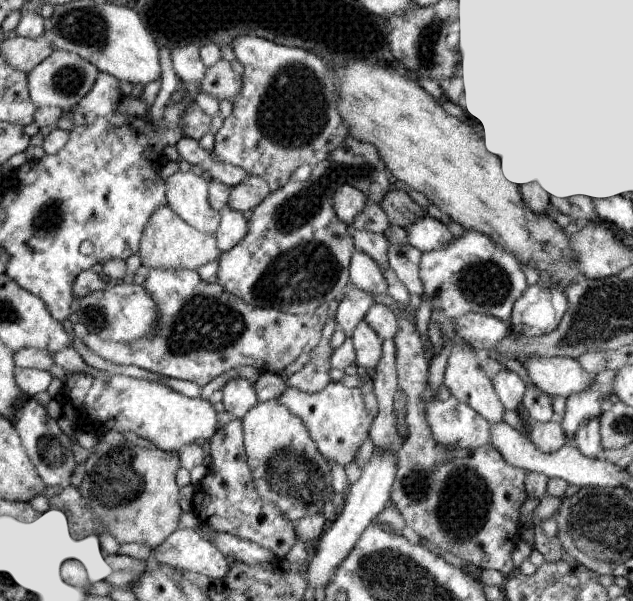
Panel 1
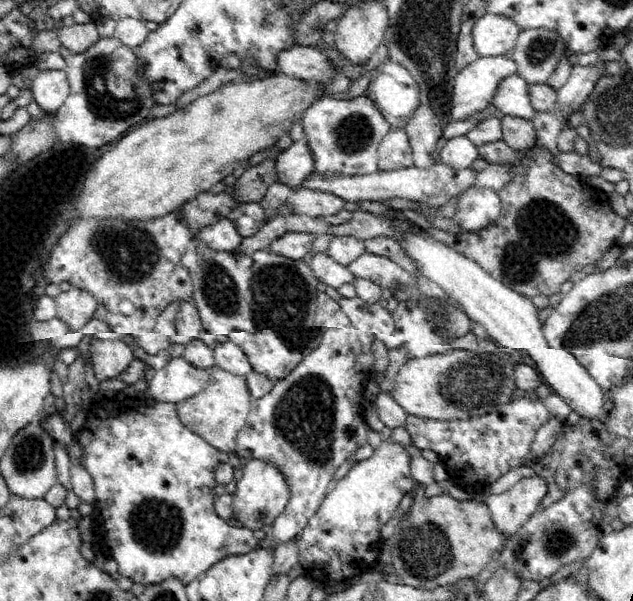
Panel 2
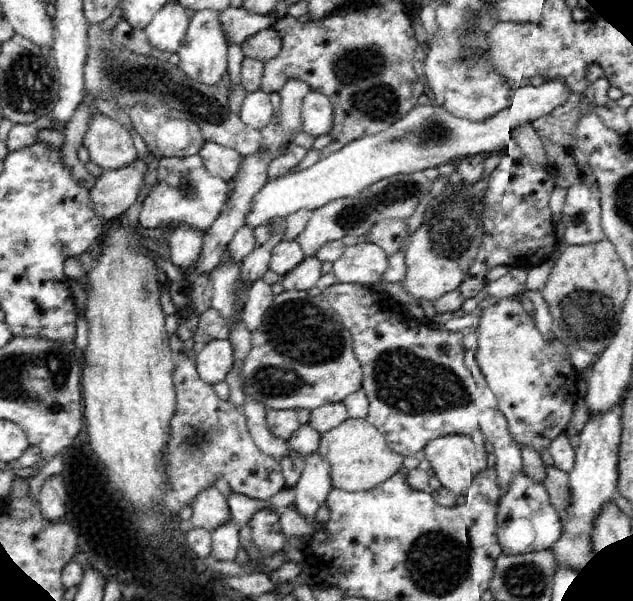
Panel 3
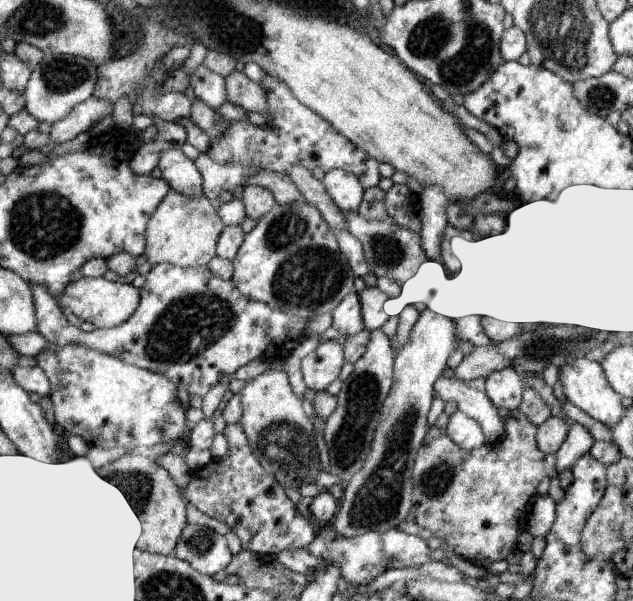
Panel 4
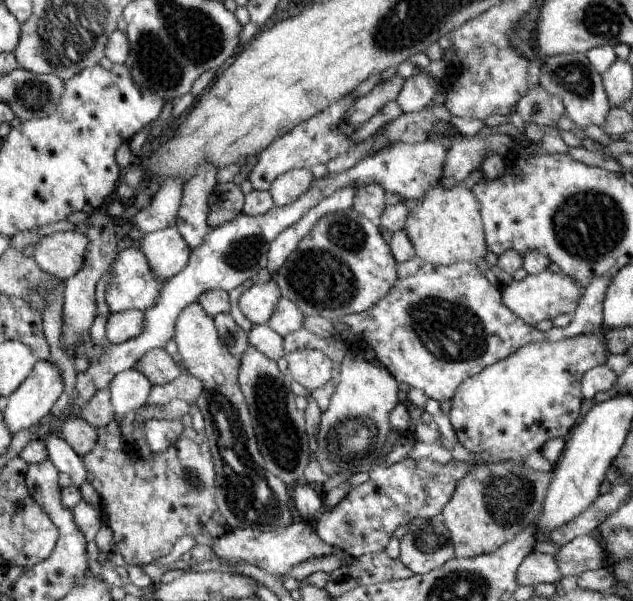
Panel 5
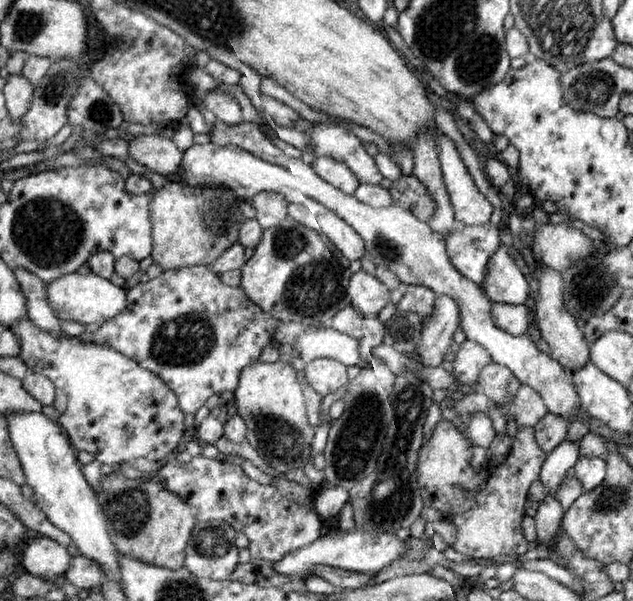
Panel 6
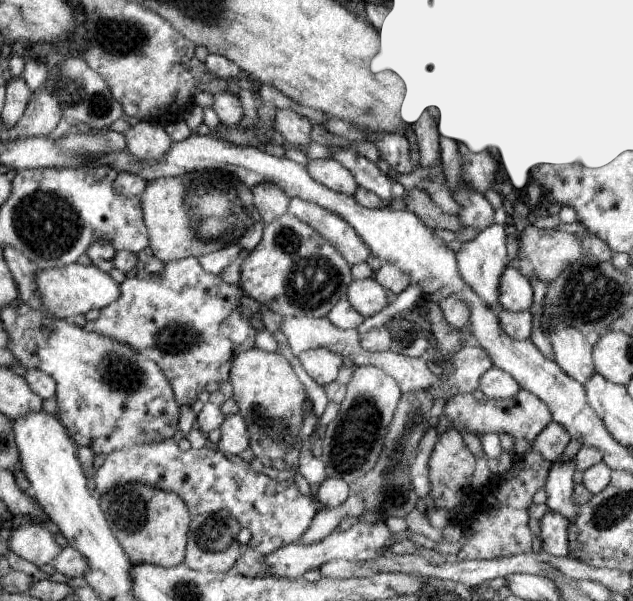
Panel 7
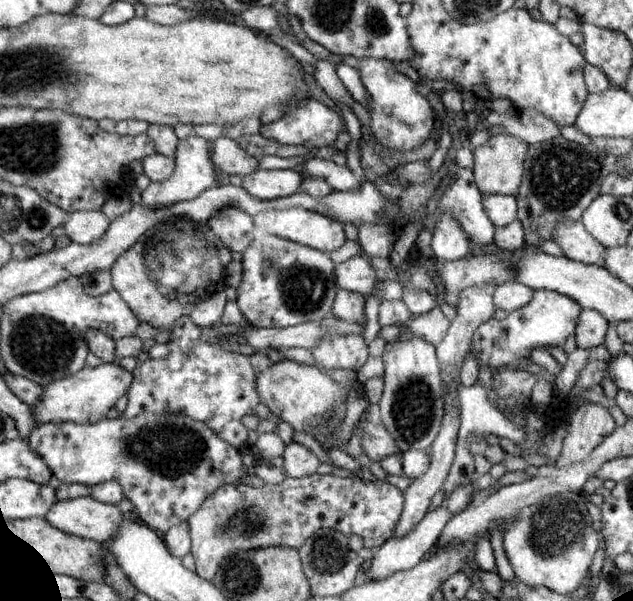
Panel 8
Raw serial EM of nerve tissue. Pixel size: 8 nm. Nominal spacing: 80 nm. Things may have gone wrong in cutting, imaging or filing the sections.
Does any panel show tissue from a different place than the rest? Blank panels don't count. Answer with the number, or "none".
none

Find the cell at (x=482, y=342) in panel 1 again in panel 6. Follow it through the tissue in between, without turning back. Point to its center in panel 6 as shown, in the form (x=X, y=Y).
(x=512, y=318)

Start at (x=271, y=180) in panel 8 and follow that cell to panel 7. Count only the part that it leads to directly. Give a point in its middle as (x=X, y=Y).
(x=331, y=173)

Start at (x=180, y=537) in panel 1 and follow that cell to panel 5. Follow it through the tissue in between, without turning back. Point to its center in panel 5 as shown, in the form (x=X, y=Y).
(x=426, y=545)

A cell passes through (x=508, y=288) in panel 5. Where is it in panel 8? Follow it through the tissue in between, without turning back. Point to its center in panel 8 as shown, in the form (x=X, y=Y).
(x=86, y=397)

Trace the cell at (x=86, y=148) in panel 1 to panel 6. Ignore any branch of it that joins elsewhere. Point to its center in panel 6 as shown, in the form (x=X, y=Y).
(x=55, y=223)

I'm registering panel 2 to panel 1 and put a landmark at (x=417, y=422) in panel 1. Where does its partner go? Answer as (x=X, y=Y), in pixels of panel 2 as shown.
(x=457, y=250)

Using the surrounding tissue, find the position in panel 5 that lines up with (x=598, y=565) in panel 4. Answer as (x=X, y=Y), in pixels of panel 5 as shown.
(x=34, y=565)

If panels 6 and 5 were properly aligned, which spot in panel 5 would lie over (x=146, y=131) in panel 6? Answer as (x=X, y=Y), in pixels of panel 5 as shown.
(x=489, y=124)

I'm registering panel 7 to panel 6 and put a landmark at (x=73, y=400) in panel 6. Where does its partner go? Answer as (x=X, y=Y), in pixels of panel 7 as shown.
(x=70, y=393)

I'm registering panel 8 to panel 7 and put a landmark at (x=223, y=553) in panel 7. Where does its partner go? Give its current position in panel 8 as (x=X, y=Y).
(x=340, y=569)

